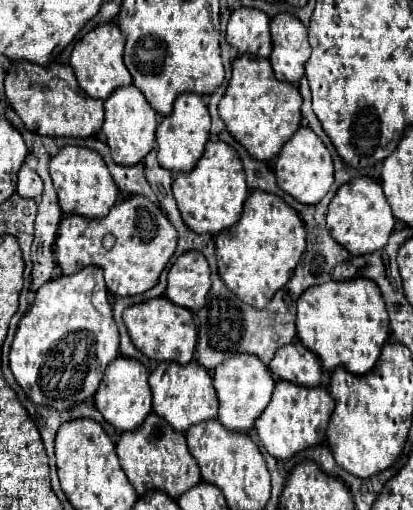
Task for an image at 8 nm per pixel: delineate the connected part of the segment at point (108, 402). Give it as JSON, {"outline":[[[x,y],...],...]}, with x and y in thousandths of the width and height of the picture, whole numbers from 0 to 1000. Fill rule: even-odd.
{"outline":[[[281,700],[266,720],[257,724],[257,735],[228,775],[232,802],[247,810],[247,818],[281,841],[281,845],[324,845],[324,837],[339,837],[344,822],[368,810],[368,771],[358,759],[358,727],[354,720],[315,700]]]}

